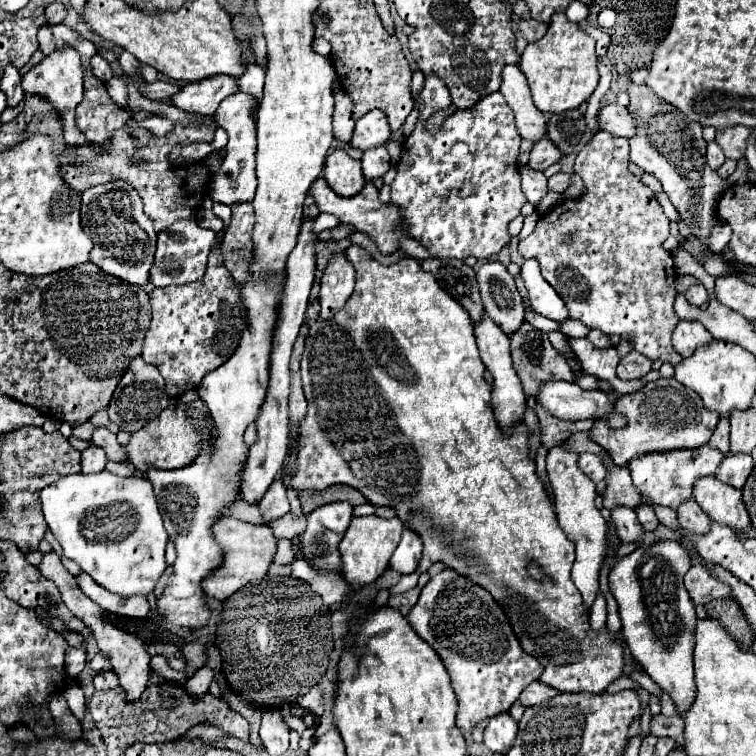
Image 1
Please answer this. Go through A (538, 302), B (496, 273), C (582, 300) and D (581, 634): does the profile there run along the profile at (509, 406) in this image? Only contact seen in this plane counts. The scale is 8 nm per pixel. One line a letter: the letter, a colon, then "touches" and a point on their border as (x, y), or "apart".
A: apart
B: touches (495, 323)
C: apart
D: touches (495, 415)

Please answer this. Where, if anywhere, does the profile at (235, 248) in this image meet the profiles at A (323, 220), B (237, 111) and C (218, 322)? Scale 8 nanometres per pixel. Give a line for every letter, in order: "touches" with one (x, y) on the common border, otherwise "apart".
A: apart
B: touches (240, 201)
C: touches (227, 268)

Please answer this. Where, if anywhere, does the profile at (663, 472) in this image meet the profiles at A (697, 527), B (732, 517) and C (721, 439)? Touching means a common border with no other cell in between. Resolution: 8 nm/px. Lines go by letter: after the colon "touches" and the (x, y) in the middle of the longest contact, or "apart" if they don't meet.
A: touches (684, 503)
B: touches (696, 481)
C: touches (716, 448)

